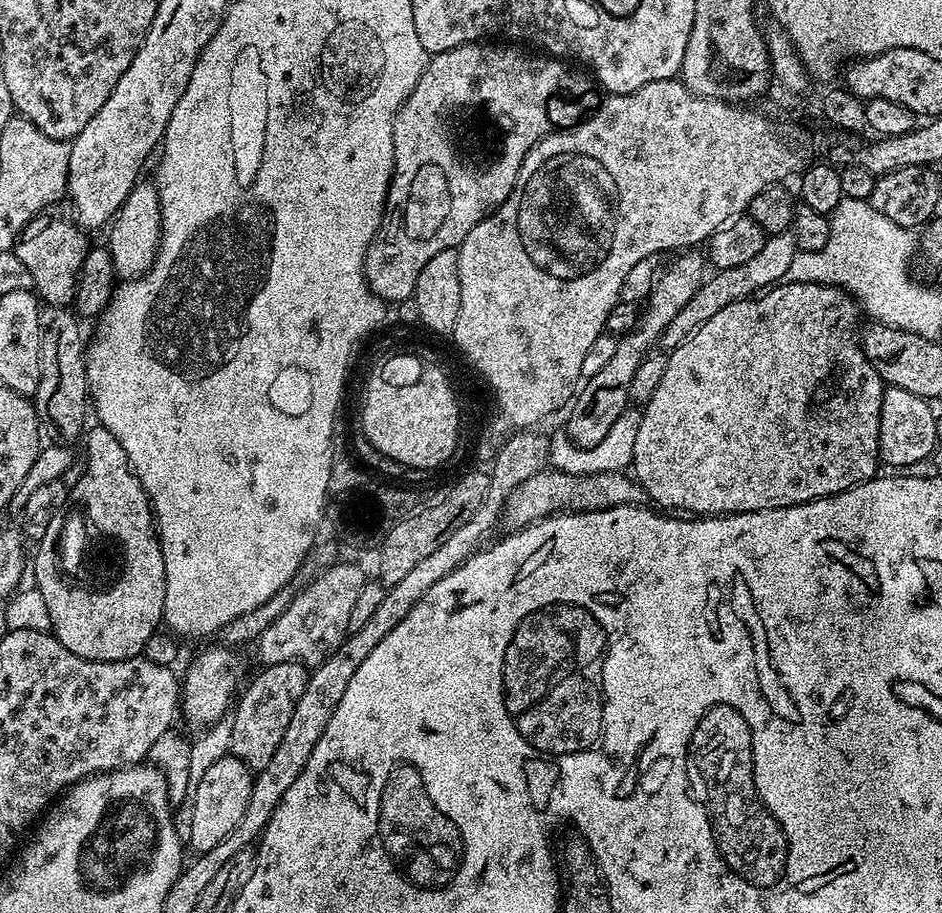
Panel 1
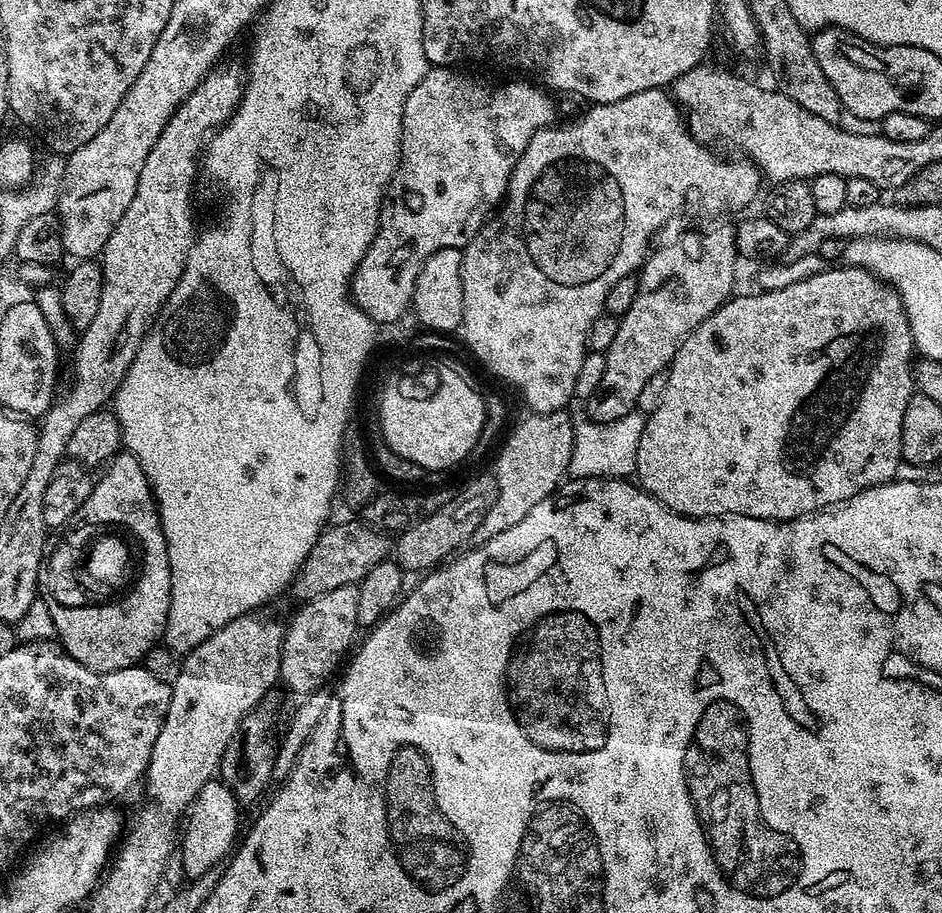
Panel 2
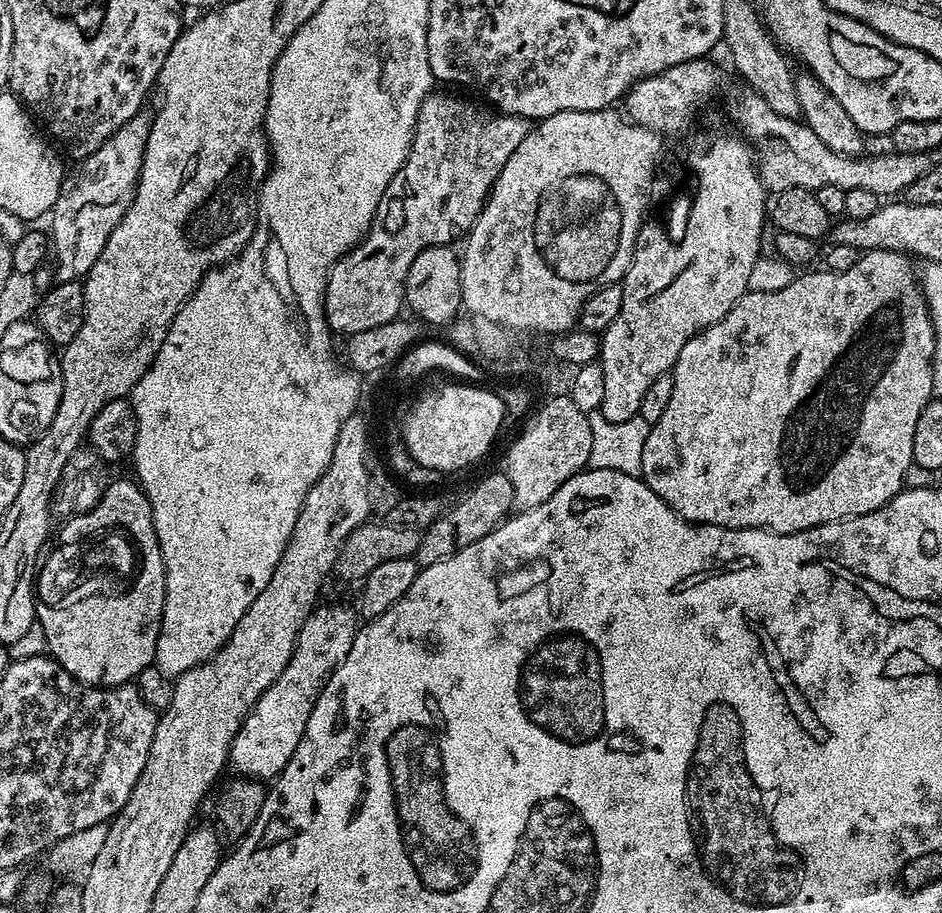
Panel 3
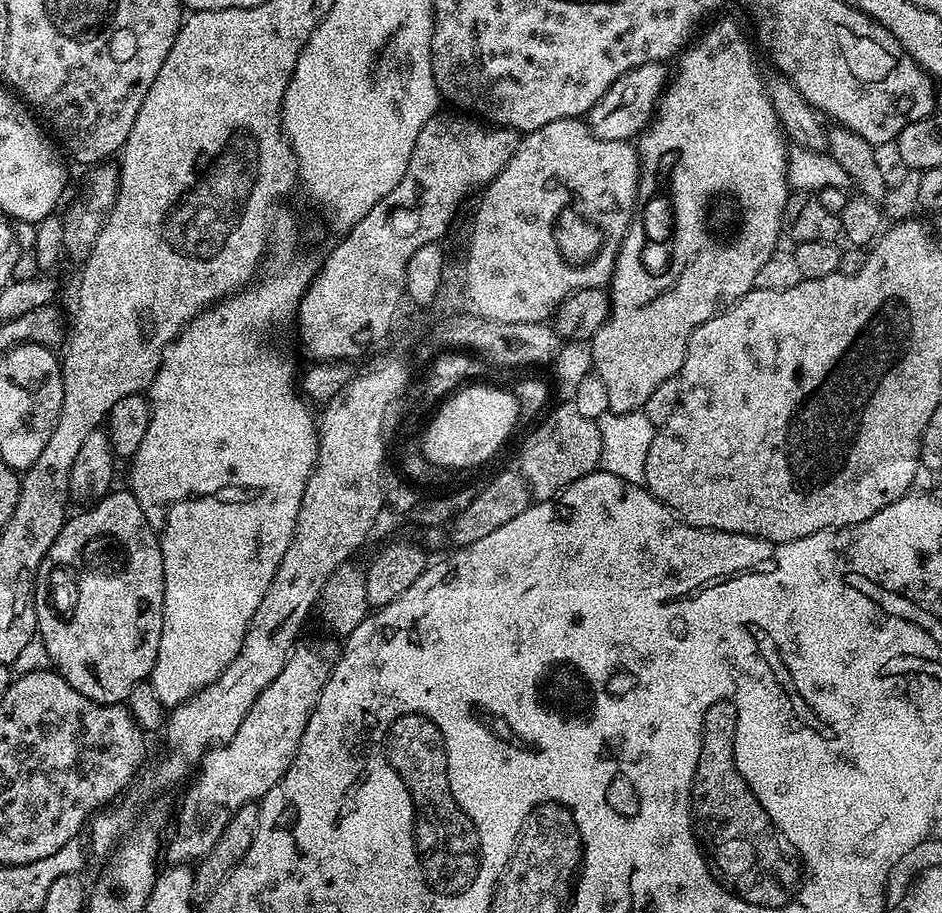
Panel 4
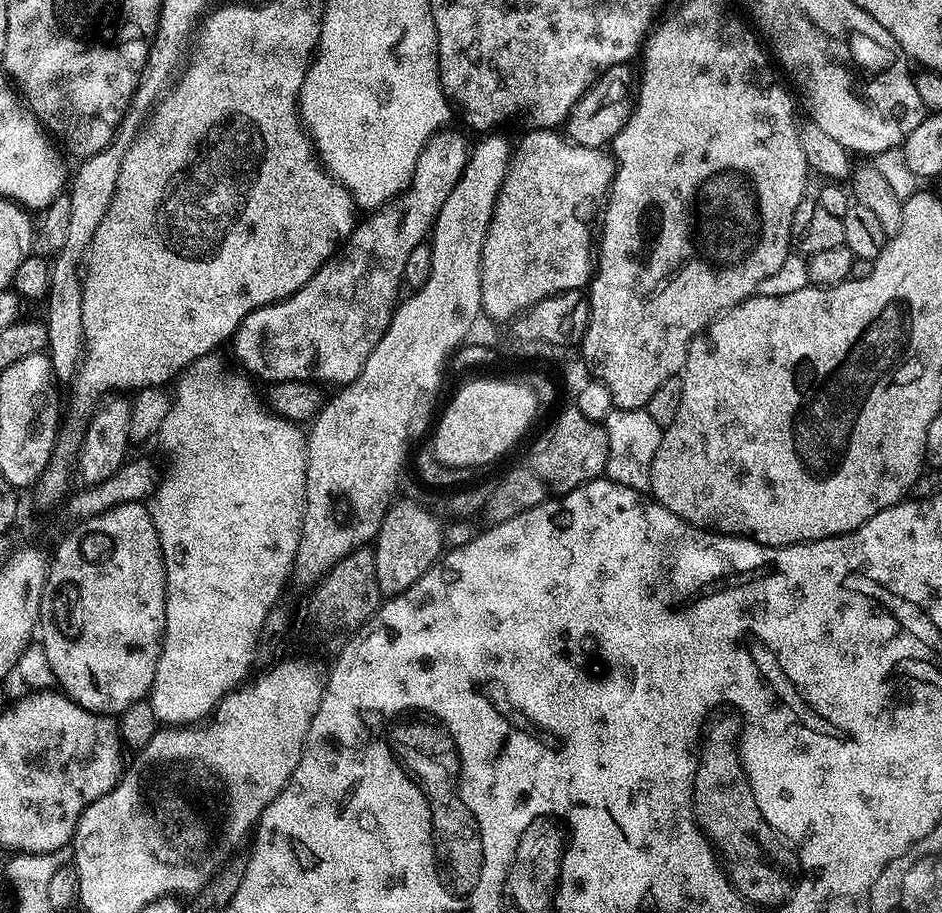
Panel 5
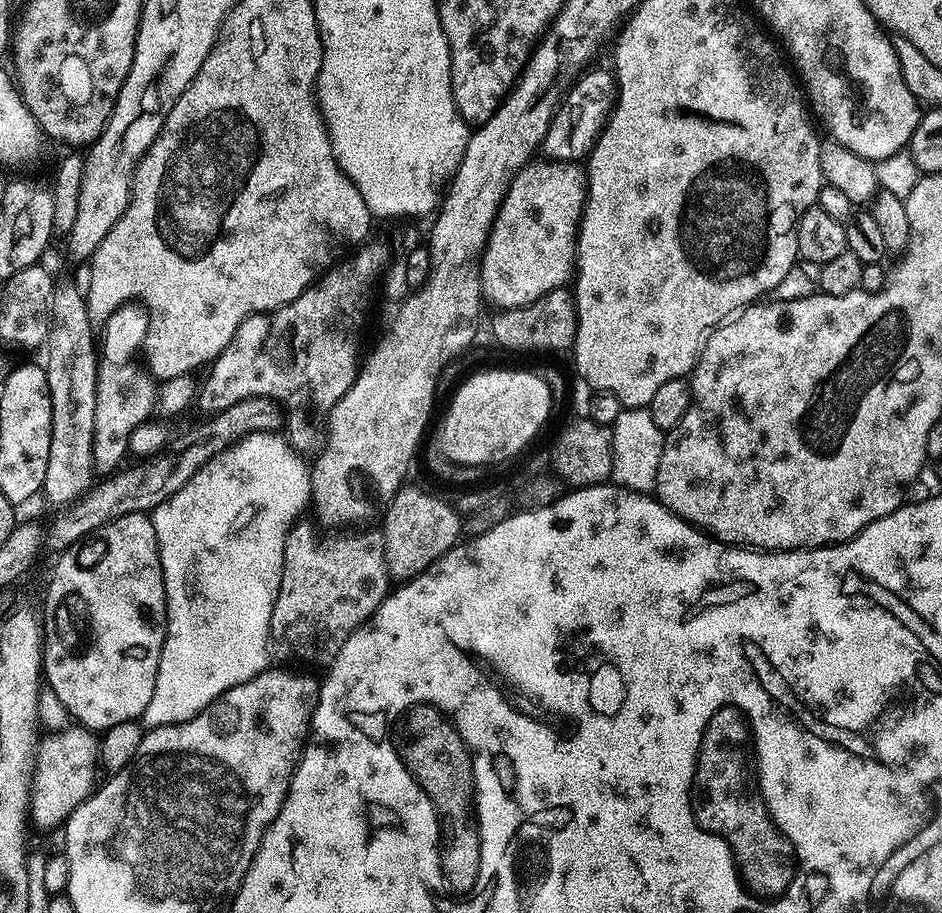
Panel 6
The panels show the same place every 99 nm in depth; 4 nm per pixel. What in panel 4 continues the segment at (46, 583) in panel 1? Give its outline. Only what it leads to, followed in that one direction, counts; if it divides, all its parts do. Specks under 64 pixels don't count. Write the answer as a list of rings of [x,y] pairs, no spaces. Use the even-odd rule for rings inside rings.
[[[113,490],[107,496],[96,501],[87,509],[88,528],[116,532],[122,542],[126,542],[131,564],[122,574],[112,580],[99,580],[97,584],[84,584],[74,595],[80,604],[76,611],[76,620],[72,624],[60,624],[56,616],[48,616],[43,606],[36,606],[36,627],[38,639],[46,646],[46,654],[51,667],[60,673],[78,694],[90,698],[99,704],[124,704],[134,686],[147,681],[154,670],[158,658],[158,642],[162,638],[162,618],[164,617],[164,567],[162,550],[156,537],[156,531],[148,524],[142,506],[138,506],[131,491]]]

